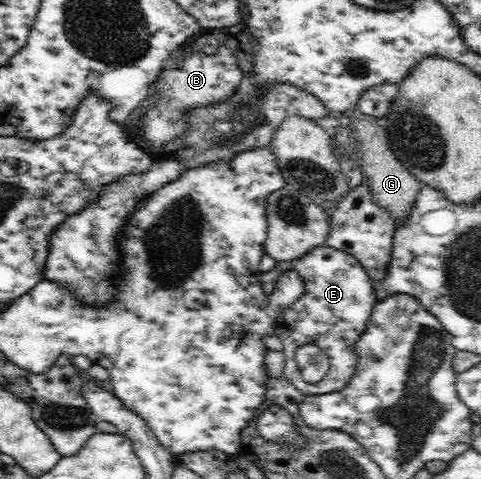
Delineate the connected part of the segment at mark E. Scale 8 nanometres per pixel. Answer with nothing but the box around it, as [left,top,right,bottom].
[259,244,380,396]

